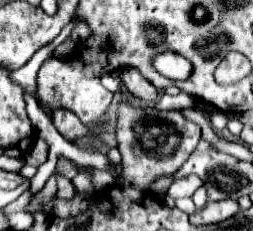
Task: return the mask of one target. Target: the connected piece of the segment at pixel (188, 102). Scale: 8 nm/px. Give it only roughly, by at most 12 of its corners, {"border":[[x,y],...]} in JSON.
{"border":[[180,92],[162,96],[156,108],[181,111],[194,106],[194,98]]}

